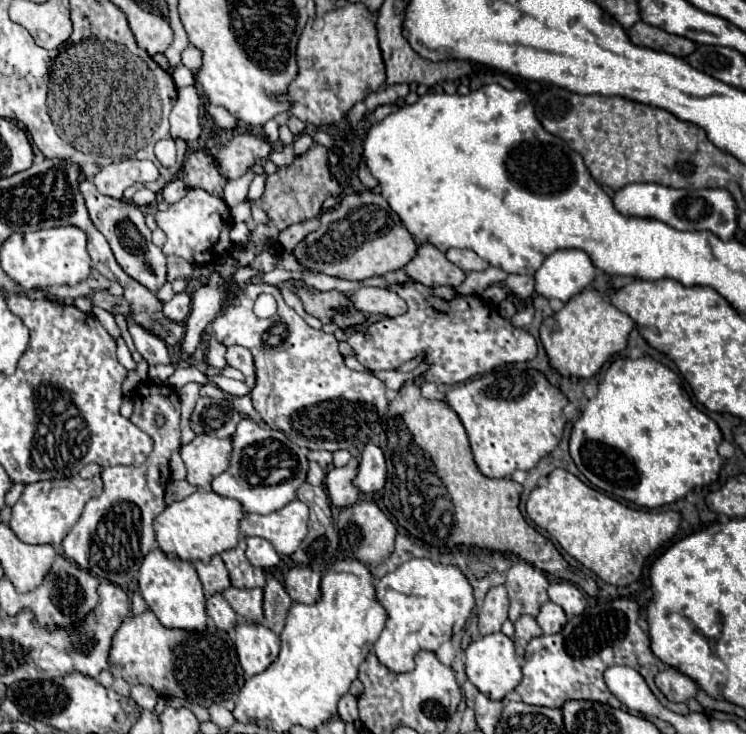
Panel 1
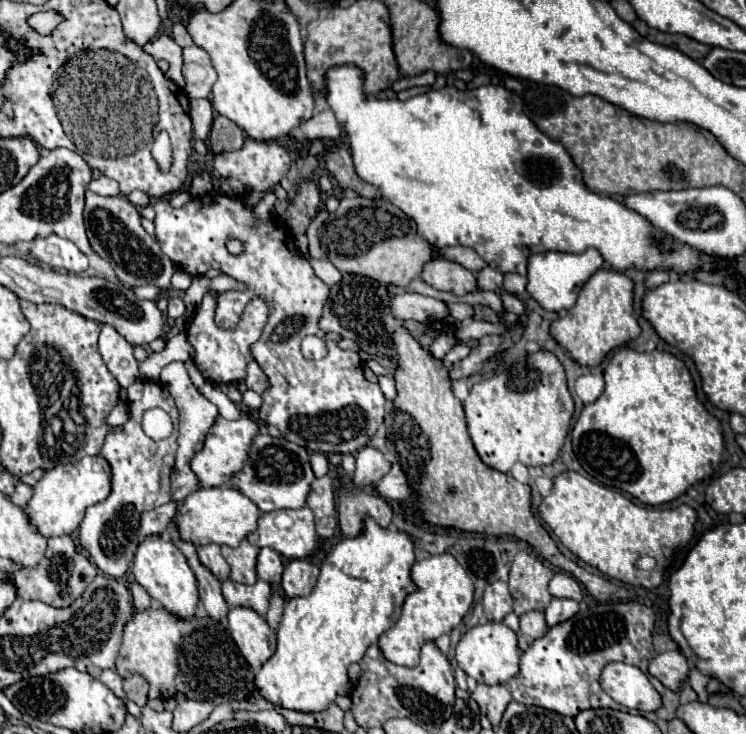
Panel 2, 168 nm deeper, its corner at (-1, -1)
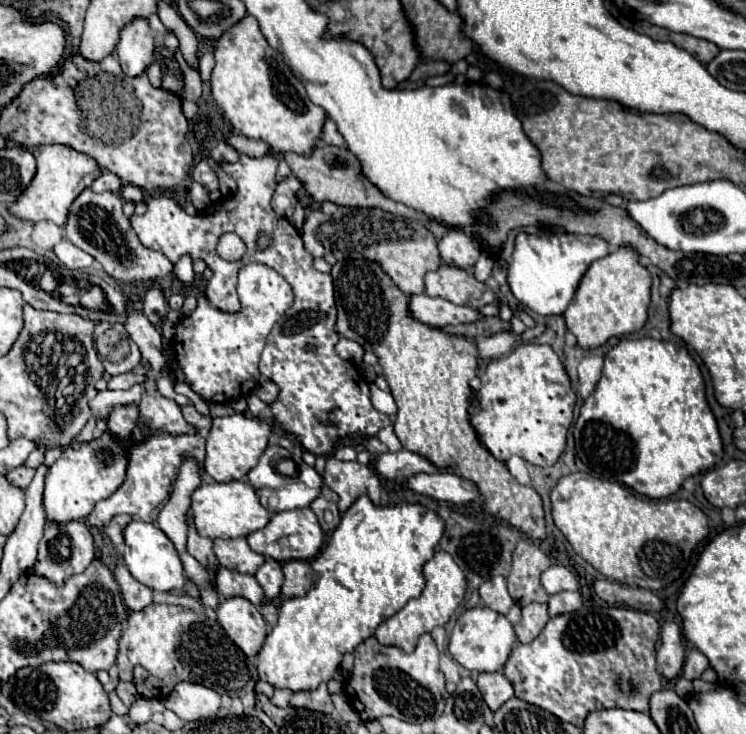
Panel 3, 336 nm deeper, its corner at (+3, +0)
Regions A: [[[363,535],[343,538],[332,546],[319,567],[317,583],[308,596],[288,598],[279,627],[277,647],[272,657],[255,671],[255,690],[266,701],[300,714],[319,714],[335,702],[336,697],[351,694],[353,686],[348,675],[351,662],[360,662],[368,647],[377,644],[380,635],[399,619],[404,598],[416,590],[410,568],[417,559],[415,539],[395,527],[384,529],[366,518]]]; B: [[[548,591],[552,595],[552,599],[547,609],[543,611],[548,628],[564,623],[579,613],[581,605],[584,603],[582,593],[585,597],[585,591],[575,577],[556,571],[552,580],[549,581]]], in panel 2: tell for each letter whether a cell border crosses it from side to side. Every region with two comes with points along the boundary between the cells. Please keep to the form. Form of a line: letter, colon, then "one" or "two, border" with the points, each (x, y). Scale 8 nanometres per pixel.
A: one
B: two, border (552, 598), (571, 598), (580, 605)

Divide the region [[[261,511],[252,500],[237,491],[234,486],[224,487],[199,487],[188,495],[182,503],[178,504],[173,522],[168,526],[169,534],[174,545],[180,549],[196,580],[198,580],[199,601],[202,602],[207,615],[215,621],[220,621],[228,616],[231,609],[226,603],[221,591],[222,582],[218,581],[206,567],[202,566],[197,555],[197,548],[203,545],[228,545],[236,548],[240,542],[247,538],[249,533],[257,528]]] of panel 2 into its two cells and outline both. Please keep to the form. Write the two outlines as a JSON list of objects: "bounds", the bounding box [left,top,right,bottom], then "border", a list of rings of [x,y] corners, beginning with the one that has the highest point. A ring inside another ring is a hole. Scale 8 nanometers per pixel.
[{"bounds":[173,486,261,548],"border":[[[234,486],[199,487],[178,504],[173,523],[182,541],[192,543],[194,547],[203,545],[228,545],[236,548],[257,528],[261,511],[252,500],[237,491]]]},{"bounds":[168,522,231,621],"border":[[[170,522],[168,526],[169,534],[172,538],[174,545],[180,549],[184,558],[188,560],[188,564],[196,580],[198,580],[199,601],[202,602],[207,611],[207,615],[215,621],[220,621],[224,617],[228,616],[228,612],[231,609],[226,603],[221,591],[222,582],[218,581],[206,567],[202,566],[197,555],[197,547],[194,547],[192,543],[182,541],[178,536],[176,526],[173,522]]]}]

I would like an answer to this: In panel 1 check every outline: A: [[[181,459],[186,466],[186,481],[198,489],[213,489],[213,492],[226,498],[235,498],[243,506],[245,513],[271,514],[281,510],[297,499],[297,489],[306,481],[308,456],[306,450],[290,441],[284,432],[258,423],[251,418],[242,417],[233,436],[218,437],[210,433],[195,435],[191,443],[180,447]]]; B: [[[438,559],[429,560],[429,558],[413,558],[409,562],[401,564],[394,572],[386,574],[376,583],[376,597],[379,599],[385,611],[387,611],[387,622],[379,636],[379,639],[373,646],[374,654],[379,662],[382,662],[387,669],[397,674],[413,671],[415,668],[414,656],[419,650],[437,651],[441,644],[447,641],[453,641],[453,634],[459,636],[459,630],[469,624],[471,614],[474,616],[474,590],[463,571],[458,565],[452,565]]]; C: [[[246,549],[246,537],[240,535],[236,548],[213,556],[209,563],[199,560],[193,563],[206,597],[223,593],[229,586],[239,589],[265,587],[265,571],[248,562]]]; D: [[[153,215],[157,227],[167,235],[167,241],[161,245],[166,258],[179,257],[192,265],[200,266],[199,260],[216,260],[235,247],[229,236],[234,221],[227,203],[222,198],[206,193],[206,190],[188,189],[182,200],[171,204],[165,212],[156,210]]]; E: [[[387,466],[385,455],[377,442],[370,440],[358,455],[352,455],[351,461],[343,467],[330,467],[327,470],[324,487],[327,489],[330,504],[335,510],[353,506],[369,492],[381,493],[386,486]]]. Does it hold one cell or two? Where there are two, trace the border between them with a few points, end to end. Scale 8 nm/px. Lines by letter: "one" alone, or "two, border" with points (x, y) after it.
A: two, border (233, 436), (231, 438), (229, 464), (226, 469), (211, 481), (210, 488)
B: one
C: two, border (221, 555), (220, 557), (226, 568), (231, 585)
D: one
E: two, border (359, 454), (357, 473), (353, 483), (361, 495)

